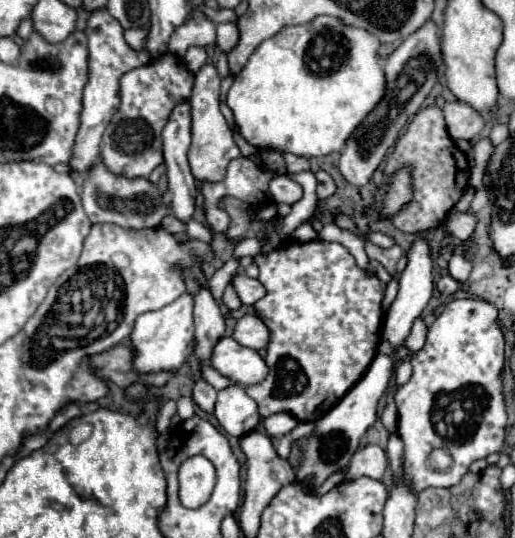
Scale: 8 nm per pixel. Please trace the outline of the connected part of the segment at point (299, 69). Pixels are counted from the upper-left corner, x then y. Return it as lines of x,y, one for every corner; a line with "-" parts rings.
317,16
307,24
299,24
299,26
283,26
275,36
263,40
257,50
253,52
253,56
249,58
249,62
245,64
245,68
241,70
241,74
235,76
233,86
229,88
227,94
227,106
233,110
235,114
235,124
239,126
239,134
245,136
245,140
257,148
271,148
271,150
279,150
279,152
291,152
291,154
299,154
305,158
311,156
325,156
331,152
337,152
345,146
347,138
351,136
351,132
367,118
367,114
383,100
385,96
385,72
381,66
381,58
379,58
379,46
381,42
367,30
363,28
355,28
355,26
347,26
343,24
339,18
335,16

